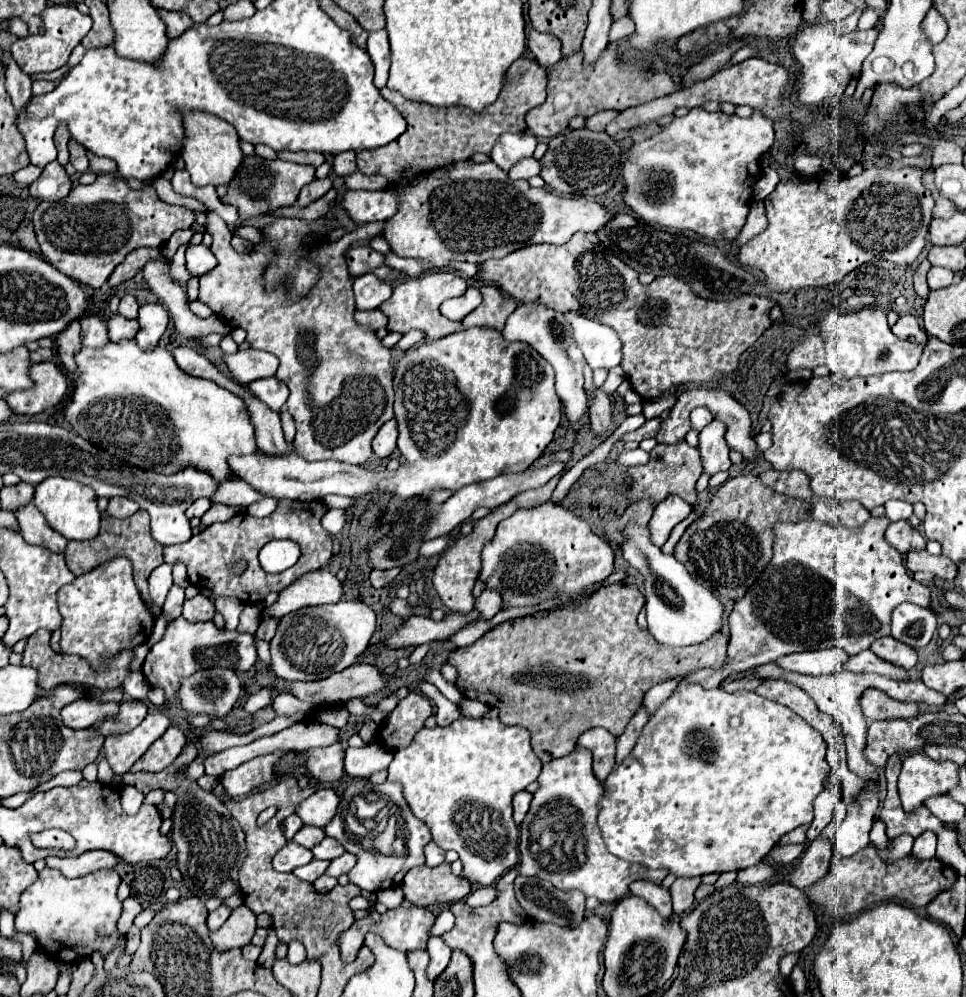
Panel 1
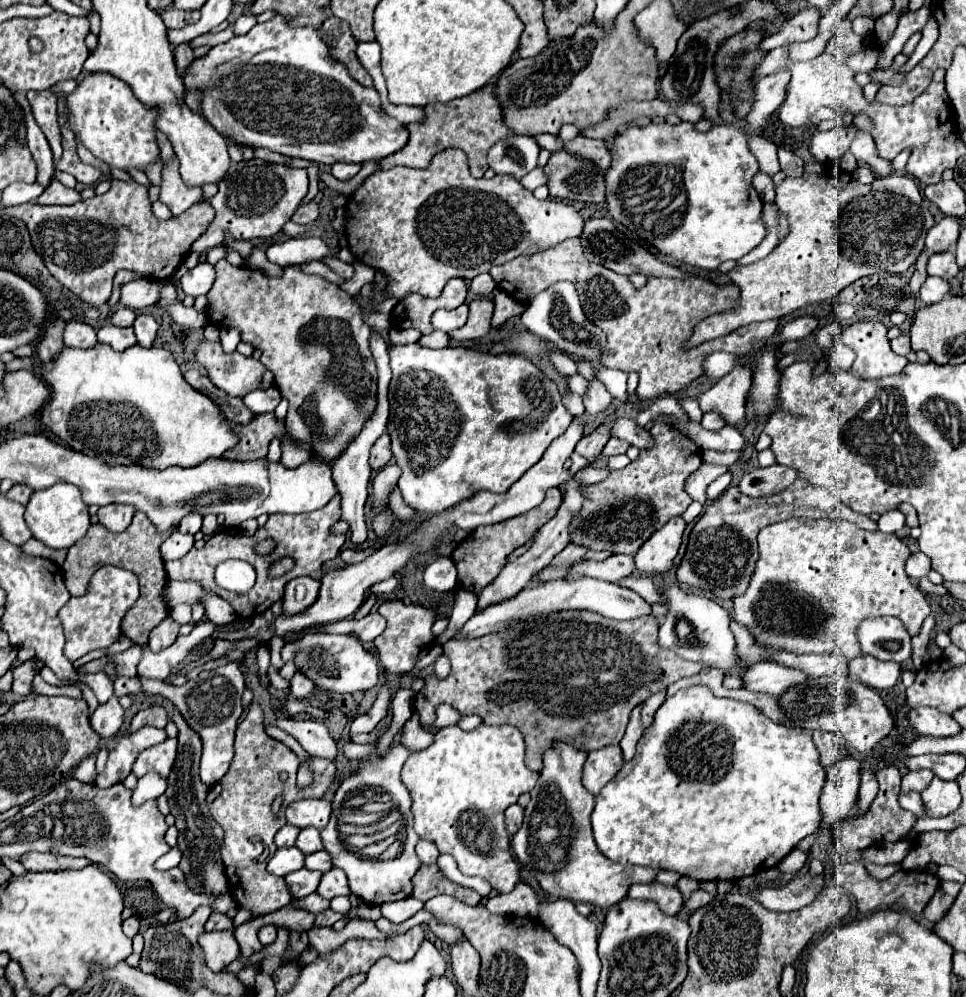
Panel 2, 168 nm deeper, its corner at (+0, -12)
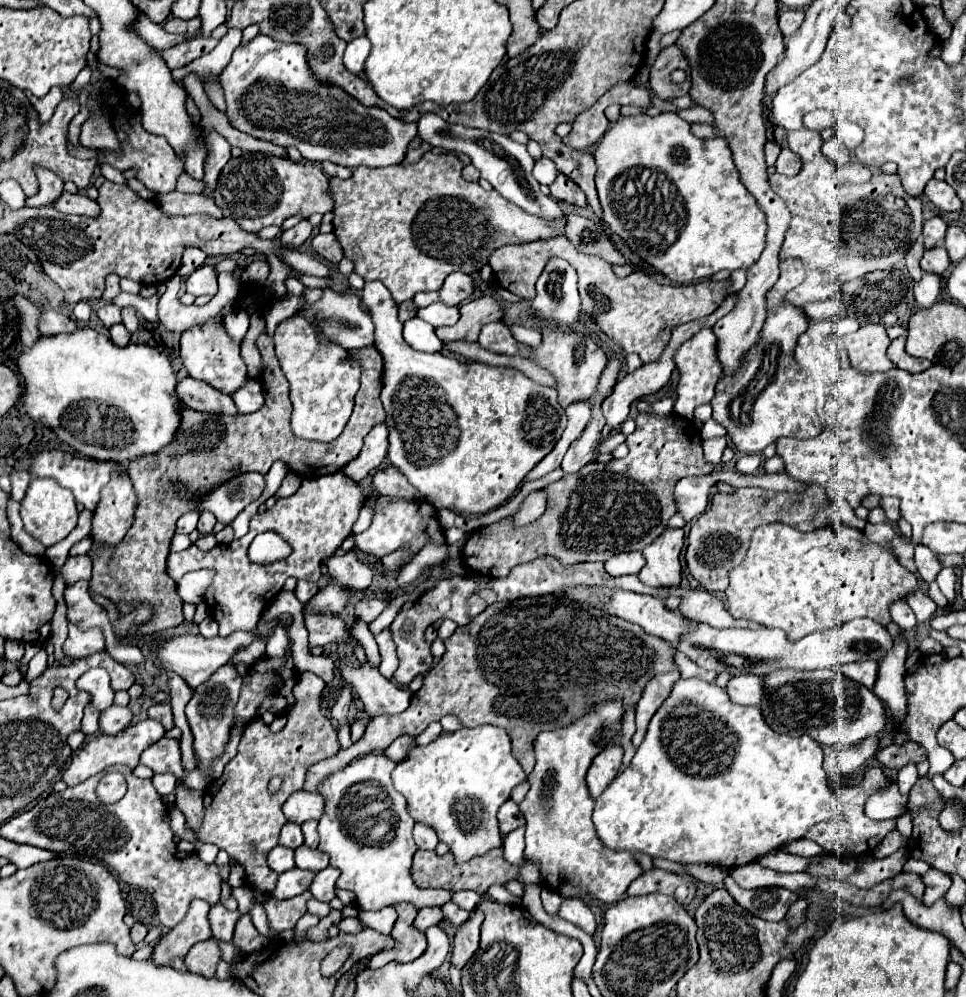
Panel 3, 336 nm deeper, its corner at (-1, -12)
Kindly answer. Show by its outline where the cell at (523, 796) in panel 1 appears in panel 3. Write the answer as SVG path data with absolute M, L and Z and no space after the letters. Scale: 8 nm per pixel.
M507 800L507 802L499 808L497 820L499 820L499 830L501 830L503 836L507 836L511 830L515 830L515 828L519 828L519 826L525 826L525 818L521 816L519 806L517 806L513 800Z

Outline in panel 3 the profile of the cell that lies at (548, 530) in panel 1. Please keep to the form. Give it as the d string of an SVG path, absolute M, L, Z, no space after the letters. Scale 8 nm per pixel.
M621 552L611 556L605 562L605 570L611 576L623 576L623 574L637 574L645 566L645 556L641 552Z

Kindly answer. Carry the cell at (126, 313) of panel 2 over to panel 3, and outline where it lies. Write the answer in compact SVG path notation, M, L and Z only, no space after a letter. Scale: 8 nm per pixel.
M103 304L103 306L97 310L97 316L99 316L99 320L109 328L109 326L121 322L121 308L117 308L115 304Z

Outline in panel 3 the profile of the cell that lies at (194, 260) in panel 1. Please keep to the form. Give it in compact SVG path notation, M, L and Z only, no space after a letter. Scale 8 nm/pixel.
M199 266L187 280L187 292L193 296L201 296L201 294L209 294L215 296L217 294L217 272L213 266Z

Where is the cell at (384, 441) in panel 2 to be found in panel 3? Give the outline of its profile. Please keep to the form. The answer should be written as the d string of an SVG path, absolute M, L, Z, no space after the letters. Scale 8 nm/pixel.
M377 424L373 426L373 430L365 436L365 442L363 442L363 448L359 452L359 456L355 460L351 460L343 472L359 482L363 480L371 470L379 468L387 456L387 426L385 424Z

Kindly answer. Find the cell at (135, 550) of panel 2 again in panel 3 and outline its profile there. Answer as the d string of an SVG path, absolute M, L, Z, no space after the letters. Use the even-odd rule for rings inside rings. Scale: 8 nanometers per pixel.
M263 332L257 340L257 350L263 358L263 368L259 374L259 382L261 388L265 390L265 406L253 414L237 414L237 416L225 416L225 414L205 414L205 412L197 412L191 408L181 408L181 426L177 430L177 440L173 440L173 444L165 446L165 450L159 450L157 454L147 454L145 458L135 458L133 462L127 464L127 472L129 478L133 480L135 492L139 496L139 508L135 514L135 522L131 526L131 530L127 532L127 536L123 538L121 544L117 546L103 546L93 550L93 576L89 582L89 588L95 590L97 594L111 598L113 602L121 604L123 608L131 602L149 602L155 604L155 616L149 622L149 626L143 628L145 634L151 632L167 632L169 628L175 628L183 622L183 602L175 590L175 580L169 578L167 574L167 556L169 556L169 546L171 546L171 538L175 534L175 522L179 520L181 514L191 512L199 508L199 502L217 486L225 484L227 480L243 474L243 472L259 472L259 474L267 474L271 464L275 460L281 460L289 466L291 472L299 474L301 478L319 478L325 474L333 474L337 470L341 470L345 464L349 464L353 458L357 458L361 446L363 446L363 436L375 426L381 424L385 420L385 410L381 406L379 394L381 394L381 374L383 374L383 360L381 354L373 348L373 346L365 346L361 350L351 350L349 358L353 358L359 366L361 366L361 388L355 396L355 408L353 414L345 426L345 430L341 432L339 438L335 438L331 444L321 444L321 442L311 442L311 440L301 440L291 432L291 400L289 400L289 388L285 388L285 378L283 372L279 368L277 356L273 352L273 340L269 340L269 334ZM171 484L175 486L175 494L169 496L161 496L159 490L167 488Z

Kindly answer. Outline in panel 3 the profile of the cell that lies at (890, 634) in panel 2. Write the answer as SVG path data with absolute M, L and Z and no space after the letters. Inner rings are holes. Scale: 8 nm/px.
M855 618L853 622L845 622L845 626L813 632L797 642L789 642L783 630L777 628L759 628L759 630L743 630L743 628L725 628L715 630L709 624L695 622L693 630L683 638L677 646L685 652L693 662L707 670L729 670L733 676L737 674L769 674L779 668L793 668L793 670L819 670L819 668L839 668L847 662L859 660L879 660L891 648L891 636L885 626L869 620L869 618ZM739 658L739 666L731 664L731 660Z

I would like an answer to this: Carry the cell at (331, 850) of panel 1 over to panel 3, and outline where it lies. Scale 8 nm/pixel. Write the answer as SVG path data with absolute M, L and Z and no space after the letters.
M303 844L295 848L295 866L303 870L319 872L329 866L329 856L325 852L319 852L317 848L309 848Z

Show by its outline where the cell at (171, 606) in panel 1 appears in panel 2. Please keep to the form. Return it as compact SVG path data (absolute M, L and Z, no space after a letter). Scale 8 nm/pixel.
M168 614L166 618L166 624L164 626L156 626L154 632L149 635L148 646L152 652L160 652L163 649L171 646L178 636L178 630L180 630L180 624L172 620L172 616Z

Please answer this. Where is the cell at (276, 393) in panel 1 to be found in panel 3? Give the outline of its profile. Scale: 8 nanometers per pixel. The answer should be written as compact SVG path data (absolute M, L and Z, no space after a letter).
M247 378L245 386L237 388L231 398L233 398L239 414L251 414L251 412L259 410L265 404L261 384L257 380L253 380L253 378Z

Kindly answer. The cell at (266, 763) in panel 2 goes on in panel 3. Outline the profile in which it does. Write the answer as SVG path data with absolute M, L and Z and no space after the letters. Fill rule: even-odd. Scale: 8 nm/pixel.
M299 674L297 682L297 706L289 712L287 724L281 732L273 734L263 720L255 720L239 742L237 756L225 766L219 780L205 790L205 818L201 828L195 830L197 840L211 842L221 850L227 850L231 858L245 866L247 884L271 894L277 882L277 872L267 866L267 854L279 844L279 830L287 822L282 812L283 802L297 790L303 790L305 772L311 764L331 758L339 752L337 730L319 710L319 698L325 690L325 682L311 674ZM273 776L283 778L283 784L274 795L269 793L269 780Z

